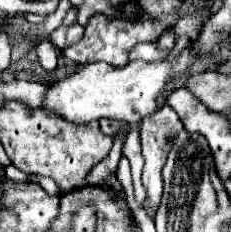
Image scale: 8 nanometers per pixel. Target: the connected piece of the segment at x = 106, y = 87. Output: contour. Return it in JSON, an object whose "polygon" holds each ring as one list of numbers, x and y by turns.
{"polygon":[[189,46,181,52,181,56,175,62,147,64,143,60,133,60,123,68,115,68,107,62,85,64,77,72,47,84,47,92,43,96,41,108,73,124,87,124,99,118,111,118,111,120,137,124,145,116,155,112,155,98,163,92,165,82,177,74,187,72,195,56,197,54]]}

